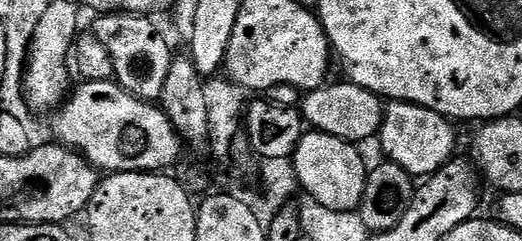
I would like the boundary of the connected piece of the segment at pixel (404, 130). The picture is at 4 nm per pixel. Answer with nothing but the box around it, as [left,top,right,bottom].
[382,101,455,176]

